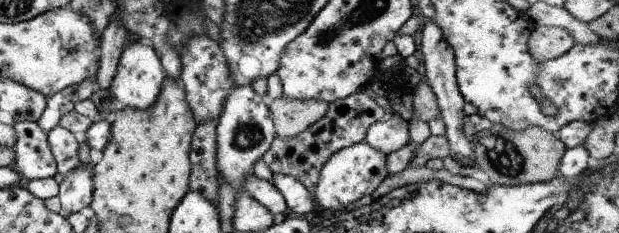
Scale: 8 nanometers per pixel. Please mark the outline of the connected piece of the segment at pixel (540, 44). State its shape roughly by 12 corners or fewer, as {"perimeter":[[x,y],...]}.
{"perimeter":[[533,28],[527,48],[537,64],[567,54],[575,40],[565,28]]}

